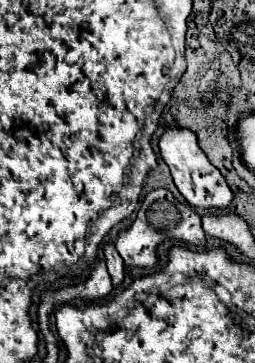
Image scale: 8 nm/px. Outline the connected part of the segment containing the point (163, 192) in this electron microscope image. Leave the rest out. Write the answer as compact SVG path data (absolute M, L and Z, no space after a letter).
M156 189L144 197L134 223L124 233L120 233L116 249L122 255L126 267L152 269L160 261L158 245L164 243L168 237L172 237L172 243L206 247L206 235L200 225L200 215L190 205L178 203L168 189Z

